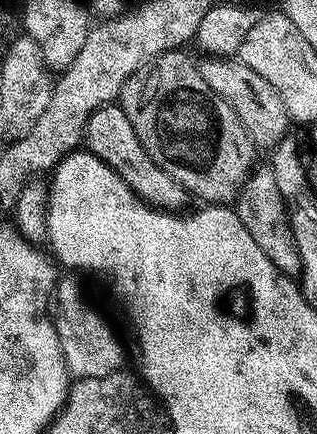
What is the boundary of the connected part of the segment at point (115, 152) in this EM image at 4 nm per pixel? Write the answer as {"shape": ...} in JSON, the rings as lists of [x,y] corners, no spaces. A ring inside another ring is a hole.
{"shape":[[[112,103],[97,107],[97,111],[89,115],[89,123],[85,123],[83,141],[86,152],[97,155],[97,159],[101,159],[113,171],[117,171],[117,175],[125,179],[125,183],[135,192],[135,196],[146,201],[148,205],[171,211],[186,206],[183,204],[189,200],[187,189],[181,187],[181,183],[177,183],[177,179],[173,179],[169,171],[153,163],[149,151],[145,151],[141,139],[137,139],[137,131],[133,131],[133,123],[129,123],[129,115],[125,115],[122,105]]]}

